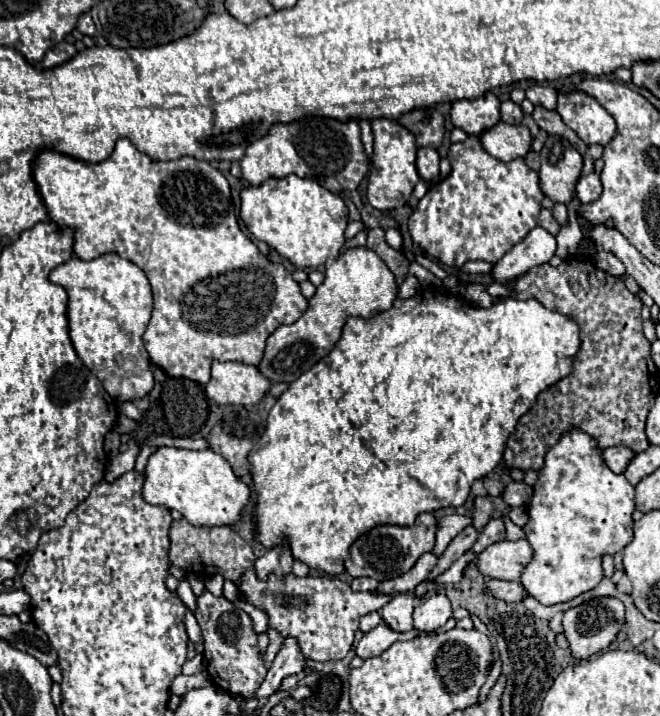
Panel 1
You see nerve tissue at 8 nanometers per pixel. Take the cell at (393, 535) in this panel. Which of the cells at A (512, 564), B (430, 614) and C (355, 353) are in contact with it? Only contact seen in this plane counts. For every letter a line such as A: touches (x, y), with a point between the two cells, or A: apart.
A: apart
B: apart
C: touches (379, 524)

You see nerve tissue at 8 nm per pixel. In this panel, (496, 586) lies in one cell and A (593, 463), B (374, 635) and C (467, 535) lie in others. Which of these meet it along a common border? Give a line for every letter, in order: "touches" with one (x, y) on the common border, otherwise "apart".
A: touches (521, 586)
B: apart
C: apart

